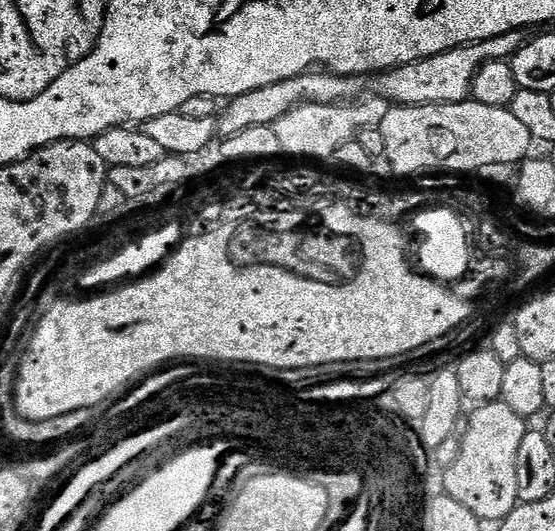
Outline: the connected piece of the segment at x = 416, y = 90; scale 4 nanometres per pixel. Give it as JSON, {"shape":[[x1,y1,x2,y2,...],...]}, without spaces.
{"shape":[[522,30,510,31,501,37,487,39,484,43,467,43,440,55,396,67,394,71,380,74,378,94,392,105,416,107,426,103,466,103,471,94,475,74,494,59,510,60,523,46,525,35]]}

